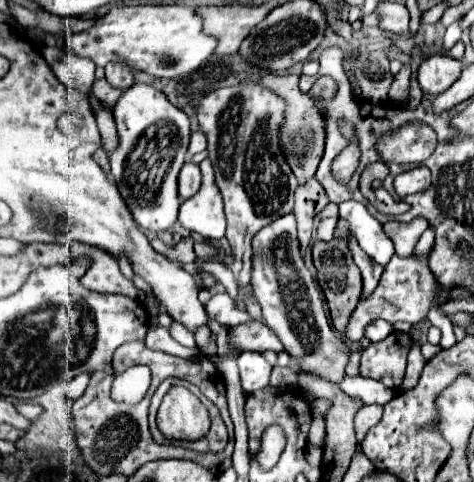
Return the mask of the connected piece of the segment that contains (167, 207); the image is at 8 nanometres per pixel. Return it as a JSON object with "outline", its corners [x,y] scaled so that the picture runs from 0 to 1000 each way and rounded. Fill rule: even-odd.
{"outline":[[[283,174],[253,199],[241,224],[241,249],[249,261],[253,303],[232,320],[232,349],[266,427],[274,432],[283,456],[304,481],[333,485],[342,477],[363,477],[376,456],[380,427],[376,357],[388,340],[388,324],[401,295],[397,241],[367,216],[359,216],[354,203],[325,178]],[[316,261],[325,261],[325,274],[308,282],[308,270]],[[338,290],[359,295],[338,299]]]}

